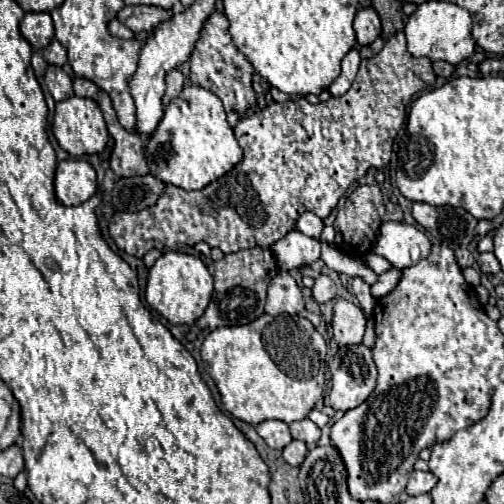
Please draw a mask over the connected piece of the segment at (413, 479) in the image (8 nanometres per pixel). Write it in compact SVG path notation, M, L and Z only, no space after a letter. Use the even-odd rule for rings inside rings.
M413 470L413 474L409 476L407 494L409 496L419 496L419 494L431 492L435 484L437 484L437 478L431 472L417 472L417 470Z

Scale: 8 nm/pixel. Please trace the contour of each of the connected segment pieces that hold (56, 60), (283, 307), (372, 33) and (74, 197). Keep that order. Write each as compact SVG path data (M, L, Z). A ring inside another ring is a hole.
M53 40L47 48L43 48L41 54L49 64L55 64L55 66L63 66L67 62L67 50L57 40Z
M281 270L277 276L269 282L267 290L267 304L265 312L267 314L297 314L305 308L303 304L303 294L297 286L297 282L291 278L289 272Z
M363 8L357 12L353 28L357 32L357 42L361 46L369 46L381 34L381 22L373 8Z
M69 158L59 162L55 174L55 194L65 206L77 206L87 202L97 192L95 170L87 160Z

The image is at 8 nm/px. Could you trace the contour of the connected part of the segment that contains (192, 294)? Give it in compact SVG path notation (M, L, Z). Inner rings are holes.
M163 252L149 268L145 300L147 304L165 316L171 324L193 324L209 304L213 294L213 278L199 256L183 252Z

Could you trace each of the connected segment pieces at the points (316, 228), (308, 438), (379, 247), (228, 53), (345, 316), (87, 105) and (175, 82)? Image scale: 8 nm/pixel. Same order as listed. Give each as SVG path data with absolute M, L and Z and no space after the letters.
M305 212L299 216L297 220L297 228L303 232L303 234L309 234L311 238L319 238L321 236L321 230L323 230L323 220L313 214L313 212Z
M303 418L303 420L297 420L297 422L291 422L289 424L291 428L291 436L297 438L297 440L303 440L305 444L313 446L317 444L319 436L321 436L321 430L315 422L311 422L309 418Z
M383 222L377 232L373 252L387 258L397 270L405 270L427 258L431 250L429 238L407 222Z
M221 12L211 14L211 18L207 20L207 24L201 32L201 38L191 54L189 64L191 64L191 74L189 74L191 82L217 94L223 102L225 112L237 112L239 116L243 116L249 108L253 108L257 104L257 96L251 86L253 66L233 46L231 34L229 34L229 20L225 18L225 14L221 14Z
M337 300L333 314L333 336L339 346L361 344L365 336L365 314L349 300Z
M69 96L55 106L55 116L53 116L53 136L57 138L59 146L67 150L71 156L83 156L83 154L97 154L105 148L109 132L103 120L103 112L99 104L91 98L79 98L79 96Z
M171 70L167 74L167 90L165 90L163 104L169 104L173 98L177 98L181 88L183 88L183 74L179 70Z

